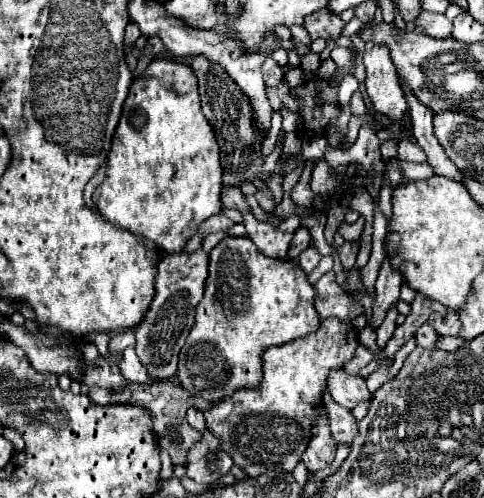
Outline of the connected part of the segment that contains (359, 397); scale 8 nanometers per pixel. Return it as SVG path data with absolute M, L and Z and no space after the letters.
M343 370L329 374L329 394L337 404L347 410L353 410L361 402L371 402L371 392L361 376L351 376Z

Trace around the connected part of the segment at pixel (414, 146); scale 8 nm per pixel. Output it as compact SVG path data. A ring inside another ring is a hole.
M399 138L396 140L398 141L398 158L400 160L420 163L427 161L424 151L417 143L399 140Z

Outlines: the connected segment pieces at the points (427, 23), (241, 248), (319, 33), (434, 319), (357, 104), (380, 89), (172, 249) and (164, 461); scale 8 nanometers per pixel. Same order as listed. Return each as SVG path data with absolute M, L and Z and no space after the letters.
M423 10L415 24L423 26L423 32L433 38L451 38L451 32L453 32L453 24L445 14L433 14Z
M227 236L209 252L209 278L205 284L205 296L197 304L197 320L189 332L185 348L181 348L179 380L193 396L201 396L207 402L219 402L233 396L241 388L257 388L263 378L263 350L279 346L295 338L303 338L319 330L319 314L315 310L317 290L309 284L307 274L293 260L275 260L263 256L263 252L247 238Z
M323 8L321 12L315 12L313 16L309 16L309 20L305 20L305 28L311 36L311 40L315 38L337 38L343 30L343 22L339 16L329 16L329 12Z
M447 312L447 314L432 313L427 320L437 332L441 332L441 336L459 336L461 332L461 320L457 316L457 312Z
M357 90L351 97L350 100L351 111L353 116L363 116L367 114L367 108L364 103L362 94Z
M367 42L363 62L367 68L365 86L375 110L387 114L391 122L401 122L403 112L407 110L407 102L399 86L397 70L393 68L389 48L385 44Z
M155 58L147 70L129 88L123 114L113 136L113 148L107 158L107 178L95 190L93 202L99 214L133 234L153 240L167 254L181 252L187 240L197 234L201 222L221 212L223 168L219 164L219 148L211 124L201 112L197 78L187 64Z
M160 450L161 459L161 480L169 480L173 476L173 464L171 458L166 450Z

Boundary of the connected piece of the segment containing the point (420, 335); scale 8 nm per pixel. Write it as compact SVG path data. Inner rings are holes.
M423 324L417 330L415 338L417 338L417 344L423 346L423 348L437 348L437 342L441 340L441 336L433 328L429 328L429 324Z

